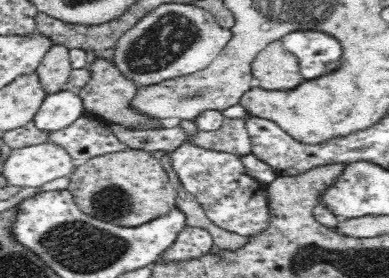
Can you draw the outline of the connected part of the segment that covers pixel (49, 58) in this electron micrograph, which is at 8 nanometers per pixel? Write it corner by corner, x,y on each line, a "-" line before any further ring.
53,45
36,68
45,96
62,91
69,82
70,72
74,69
69,60
69,51
63,45

